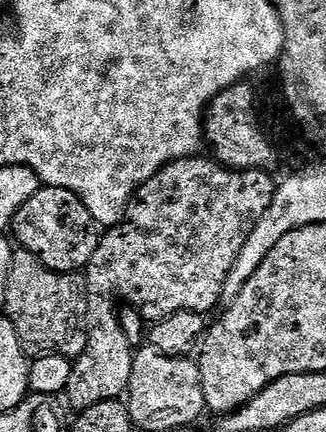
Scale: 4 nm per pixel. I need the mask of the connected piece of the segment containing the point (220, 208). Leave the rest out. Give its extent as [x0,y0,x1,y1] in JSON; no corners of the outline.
[65,156,277,412]

